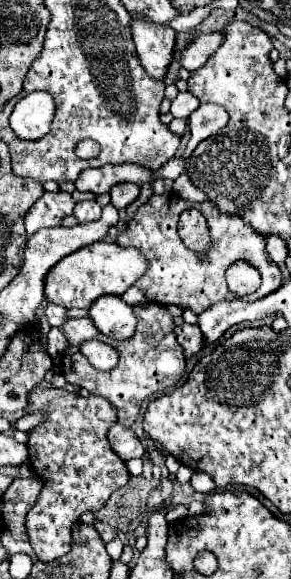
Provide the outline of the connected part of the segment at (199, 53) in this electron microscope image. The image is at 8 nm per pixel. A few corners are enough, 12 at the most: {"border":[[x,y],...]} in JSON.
{"border":[[219,33],[199,35],[181,55],[181,65],[199,69],[221,45]]}

